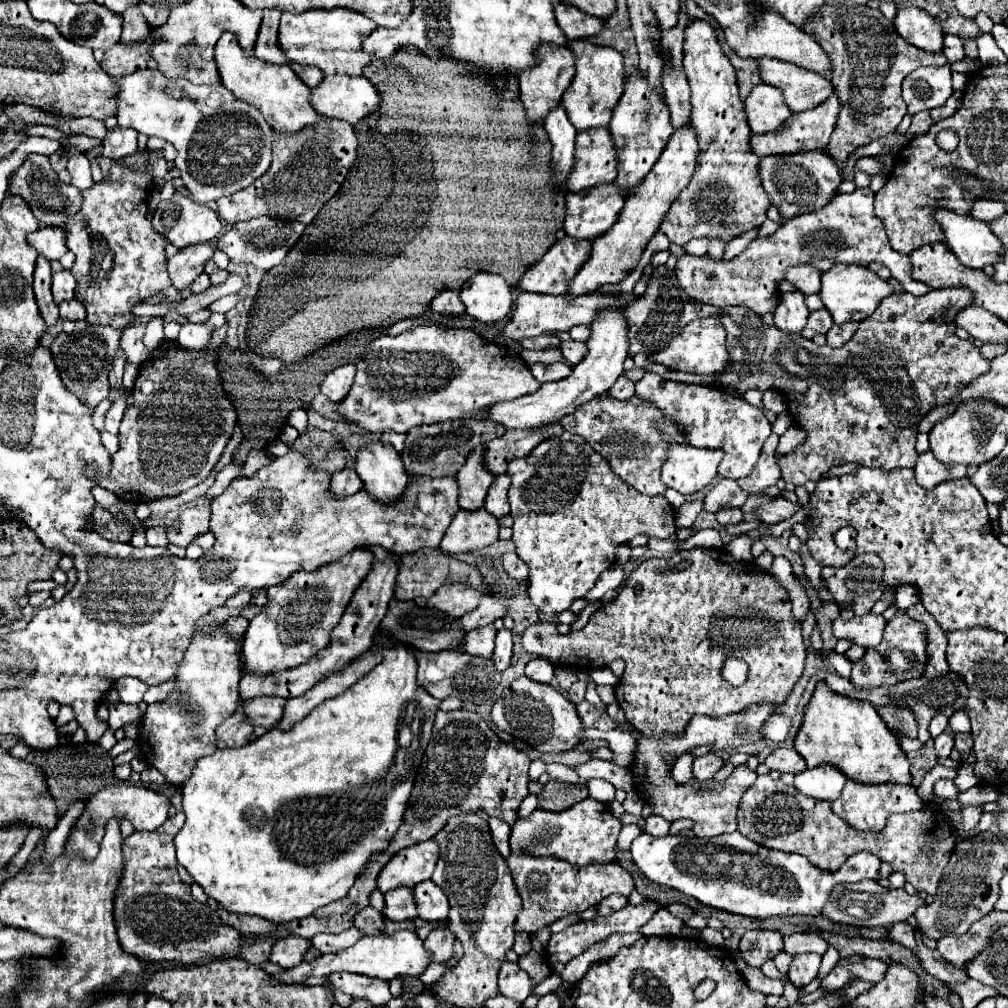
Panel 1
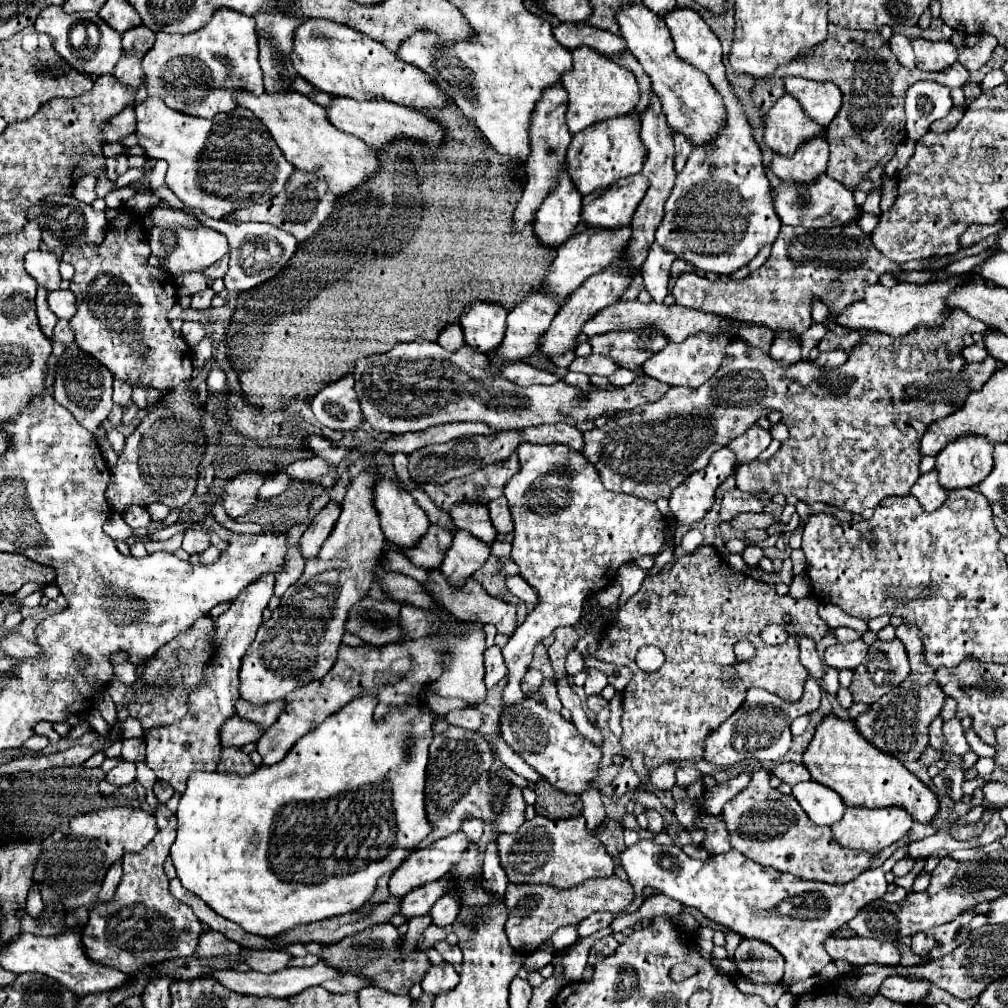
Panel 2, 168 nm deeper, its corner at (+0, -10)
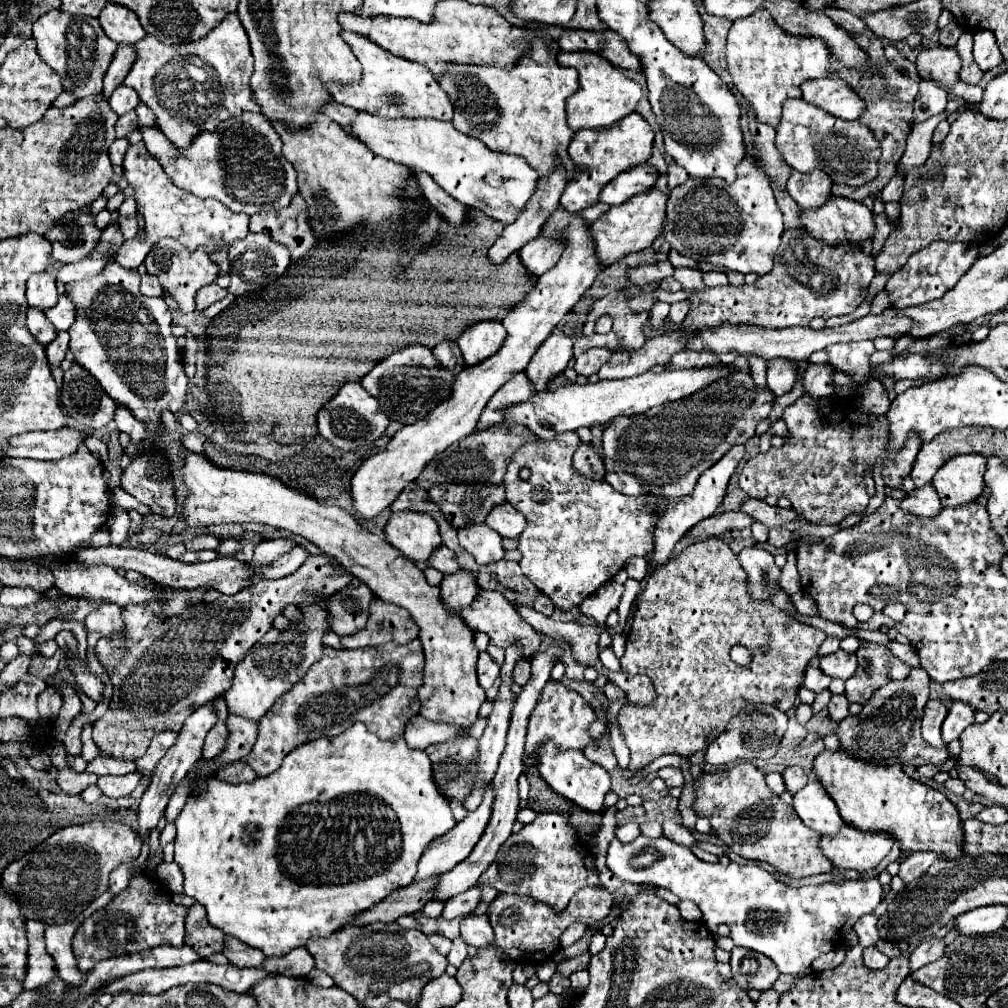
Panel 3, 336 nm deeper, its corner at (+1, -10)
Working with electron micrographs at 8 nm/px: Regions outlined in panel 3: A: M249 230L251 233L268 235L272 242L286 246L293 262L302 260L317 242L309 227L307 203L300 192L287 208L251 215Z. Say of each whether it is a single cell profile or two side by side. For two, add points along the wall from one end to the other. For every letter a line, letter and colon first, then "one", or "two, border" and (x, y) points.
A: one

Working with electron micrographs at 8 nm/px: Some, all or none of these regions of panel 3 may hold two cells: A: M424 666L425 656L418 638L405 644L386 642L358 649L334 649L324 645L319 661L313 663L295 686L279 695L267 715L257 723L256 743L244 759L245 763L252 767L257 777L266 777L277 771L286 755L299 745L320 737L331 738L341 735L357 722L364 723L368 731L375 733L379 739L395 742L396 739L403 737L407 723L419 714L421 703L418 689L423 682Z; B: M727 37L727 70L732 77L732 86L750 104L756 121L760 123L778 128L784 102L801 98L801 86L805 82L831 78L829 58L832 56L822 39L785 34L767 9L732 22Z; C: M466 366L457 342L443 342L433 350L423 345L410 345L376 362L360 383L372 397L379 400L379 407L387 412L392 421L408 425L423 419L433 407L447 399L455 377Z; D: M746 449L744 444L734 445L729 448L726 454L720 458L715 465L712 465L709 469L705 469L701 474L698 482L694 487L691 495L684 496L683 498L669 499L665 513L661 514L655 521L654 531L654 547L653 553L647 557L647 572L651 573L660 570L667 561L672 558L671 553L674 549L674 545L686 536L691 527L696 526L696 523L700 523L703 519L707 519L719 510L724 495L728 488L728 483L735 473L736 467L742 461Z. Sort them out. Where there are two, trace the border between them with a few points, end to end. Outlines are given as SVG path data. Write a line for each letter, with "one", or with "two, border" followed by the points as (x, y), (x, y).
A: one
B: one
C: two, border (432, 350), (431, 353), (435, 360), (445, 369), (452, 370), (456, 374)
D: one

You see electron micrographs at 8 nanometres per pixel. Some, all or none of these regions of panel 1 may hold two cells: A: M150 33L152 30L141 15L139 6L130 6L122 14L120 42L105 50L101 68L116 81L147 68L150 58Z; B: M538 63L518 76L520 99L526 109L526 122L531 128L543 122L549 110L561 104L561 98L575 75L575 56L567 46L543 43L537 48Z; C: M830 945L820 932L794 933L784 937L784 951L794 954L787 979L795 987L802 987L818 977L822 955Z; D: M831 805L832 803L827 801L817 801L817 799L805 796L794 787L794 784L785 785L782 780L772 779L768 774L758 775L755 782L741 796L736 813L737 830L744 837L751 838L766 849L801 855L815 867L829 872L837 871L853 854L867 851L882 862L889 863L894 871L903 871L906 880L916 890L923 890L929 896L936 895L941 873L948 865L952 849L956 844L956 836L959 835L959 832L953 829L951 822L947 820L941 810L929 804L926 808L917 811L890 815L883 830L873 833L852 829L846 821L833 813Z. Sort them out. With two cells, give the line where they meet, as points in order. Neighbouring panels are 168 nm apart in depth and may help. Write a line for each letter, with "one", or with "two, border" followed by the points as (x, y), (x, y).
A: two, border (148, 37), (136, 45), (119, 42)
B: one
C: two, border (794, 954), (811, 951), (821, 956)
D: one

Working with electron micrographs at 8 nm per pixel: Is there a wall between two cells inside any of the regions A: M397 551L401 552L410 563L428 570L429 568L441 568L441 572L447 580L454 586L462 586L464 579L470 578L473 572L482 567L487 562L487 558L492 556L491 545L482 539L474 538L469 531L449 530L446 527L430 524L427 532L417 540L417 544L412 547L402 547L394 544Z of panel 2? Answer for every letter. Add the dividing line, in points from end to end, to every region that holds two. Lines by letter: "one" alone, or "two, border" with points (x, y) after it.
A: two, border (453, 531), (450, 545), (444, 552), (440, 567)

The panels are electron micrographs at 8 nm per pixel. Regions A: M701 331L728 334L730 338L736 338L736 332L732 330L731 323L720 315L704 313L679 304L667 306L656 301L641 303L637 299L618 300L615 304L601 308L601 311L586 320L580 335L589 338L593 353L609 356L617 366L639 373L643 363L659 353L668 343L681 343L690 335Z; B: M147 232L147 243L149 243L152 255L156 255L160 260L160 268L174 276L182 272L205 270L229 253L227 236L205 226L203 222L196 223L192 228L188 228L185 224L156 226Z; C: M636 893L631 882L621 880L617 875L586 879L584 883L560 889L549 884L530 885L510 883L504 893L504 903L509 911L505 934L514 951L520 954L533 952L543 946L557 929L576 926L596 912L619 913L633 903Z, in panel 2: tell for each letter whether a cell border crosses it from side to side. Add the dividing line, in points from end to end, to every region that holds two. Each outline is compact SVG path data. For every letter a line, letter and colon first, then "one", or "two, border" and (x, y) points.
A: two, border (589, 338), (610, 330), (651, 327), (661, 331), (670, 341)
B: one
C: one

